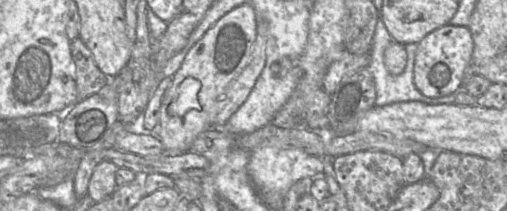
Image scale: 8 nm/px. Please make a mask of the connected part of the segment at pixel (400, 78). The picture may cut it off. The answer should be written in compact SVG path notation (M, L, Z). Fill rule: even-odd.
M380 18L376 24L371 45L371 61L369 71L375 80L376 100L375 106L384 106L402 101L421 101L429 104L453 103L460 92L464 92L464 86L460 86L454 92L442 97L427 97L415 86L413 71L417 48L410 51L406 67L401 74L391 74L384 63L384 51L394 42L392 36Z

